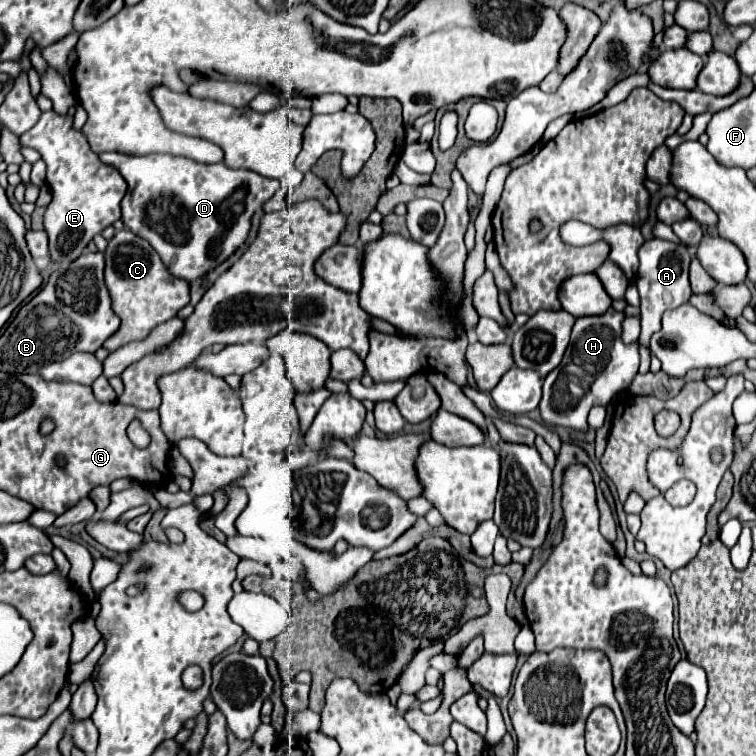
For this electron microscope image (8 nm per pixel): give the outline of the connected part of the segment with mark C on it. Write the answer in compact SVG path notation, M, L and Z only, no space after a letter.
M129 229L115 233L105 249L105 283L113 299L113 311L121 317L121 327L103 343L107 351L147 337L153 327L175 317L189 303L189 283L173 277L157 251Z

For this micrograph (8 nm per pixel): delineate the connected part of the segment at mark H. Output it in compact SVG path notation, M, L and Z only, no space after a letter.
M609 307L603 315L579 317L573 325L571 343L563 355L563 361L553 369L543 383L541 417L549 425L563 425L569 429L587 431L587 415L593 405L607 405L611 397L625 391L639 367L637 341L625 345L621 339L621 323L625 313Z

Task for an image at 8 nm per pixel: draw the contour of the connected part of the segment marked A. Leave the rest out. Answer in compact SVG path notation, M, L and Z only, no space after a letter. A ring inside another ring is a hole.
M647 239L639 251L639 271L637 271L637 289L640 295L639 343L649 346L649 337L661 329L661 315L669 309L677 309L687 303L691 297L689 287L689 263L691 255L683 243L671 243L665 239Z

